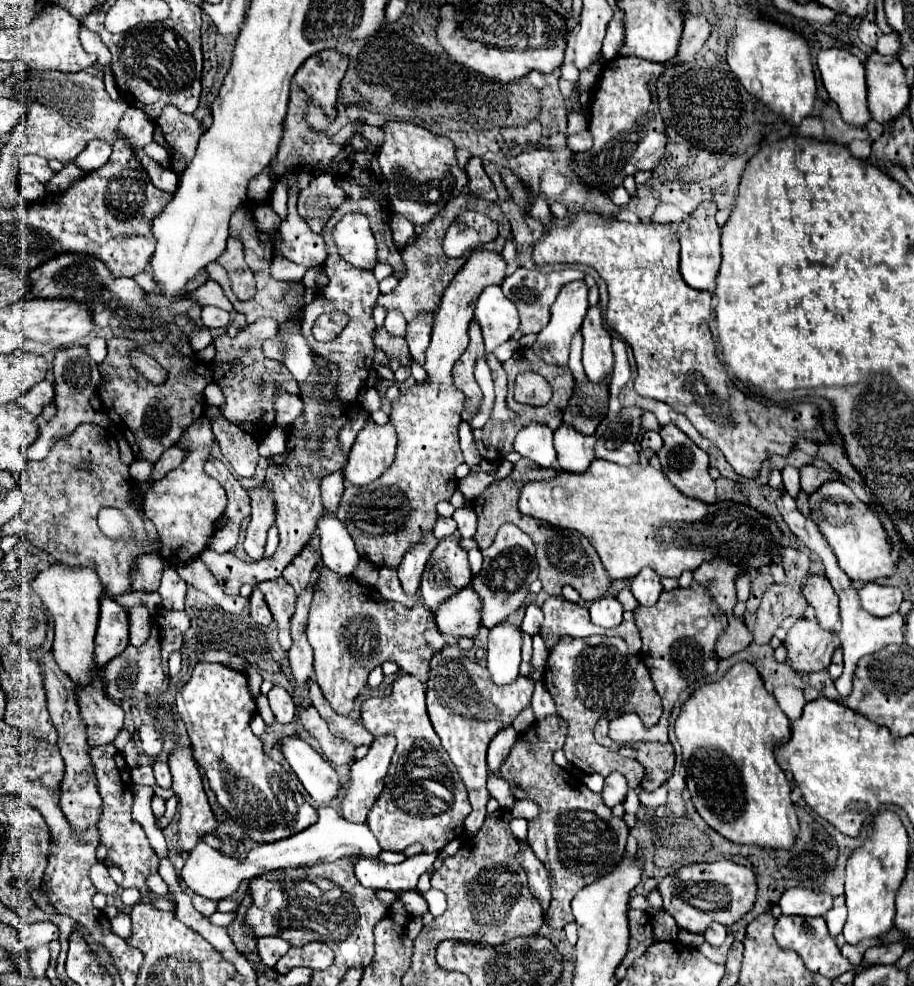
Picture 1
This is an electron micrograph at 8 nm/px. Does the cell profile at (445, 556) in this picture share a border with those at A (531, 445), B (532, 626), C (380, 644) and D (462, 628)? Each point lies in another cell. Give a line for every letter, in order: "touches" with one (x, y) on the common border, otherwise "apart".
A: apart
B: apart
C: touches (426, 606)
D: touches (448, 597)

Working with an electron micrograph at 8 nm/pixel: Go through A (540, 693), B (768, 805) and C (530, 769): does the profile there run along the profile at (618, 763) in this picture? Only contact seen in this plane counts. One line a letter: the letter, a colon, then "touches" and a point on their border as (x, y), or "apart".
A: touches (551, 696)
B: apart
C: touches (567, 729)

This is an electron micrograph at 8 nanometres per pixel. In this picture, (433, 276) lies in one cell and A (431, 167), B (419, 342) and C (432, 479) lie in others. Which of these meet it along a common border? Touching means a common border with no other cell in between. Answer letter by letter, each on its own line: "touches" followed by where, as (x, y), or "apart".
A: touches (441, 209)
B: touches (417, 317)
C: touches (448, 285)

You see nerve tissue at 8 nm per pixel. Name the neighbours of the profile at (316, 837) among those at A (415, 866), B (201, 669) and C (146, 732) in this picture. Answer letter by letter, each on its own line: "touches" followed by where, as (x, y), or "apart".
A: touches (366, 857)
B: touches (295, 834)
C: apart

